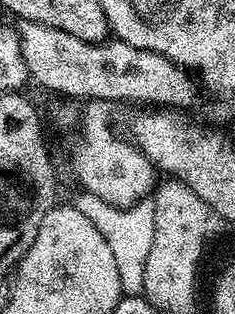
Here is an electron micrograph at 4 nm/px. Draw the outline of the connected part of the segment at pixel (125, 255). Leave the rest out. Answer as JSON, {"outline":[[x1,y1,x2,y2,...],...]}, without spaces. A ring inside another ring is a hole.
{"outline":[[79,193,79,197,74,200,76,208,82,211,82,214,94,223,98,232,102,234,102,238,109,243,110,250,113,251,114,262,117,263,119,281,122,282,123,293,125,295,139,295,143,291,144,286,144,274,146,259,150,254,150,247,153,241,154,234,154,208,152,201,140,200,136,204,132,204,126,208,116,208,112,204,102,202,96,195,90,195,88,193]]}

